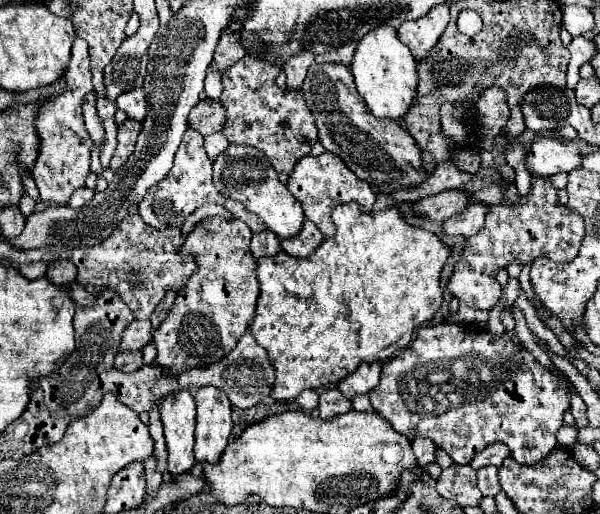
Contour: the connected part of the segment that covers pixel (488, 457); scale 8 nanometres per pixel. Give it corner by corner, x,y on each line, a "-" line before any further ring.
494,443
494,445
488,445
486,449
482,449
482,453
476,453
470,465
472,465
474,469
486,467
486,465
496,465
496,467
500,467
502,461
504,461
508,455
510,455
510,451
506,449
506,445

